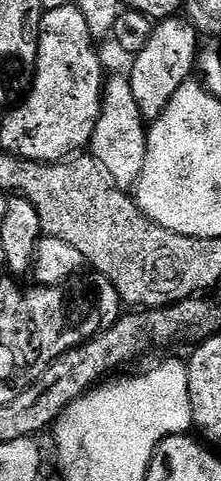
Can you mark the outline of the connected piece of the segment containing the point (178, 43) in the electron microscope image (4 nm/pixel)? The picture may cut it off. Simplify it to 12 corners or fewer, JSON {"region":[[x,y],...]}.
{"region":[[163,19],[128,70],[143,120],[191,82],[200,33]]}

